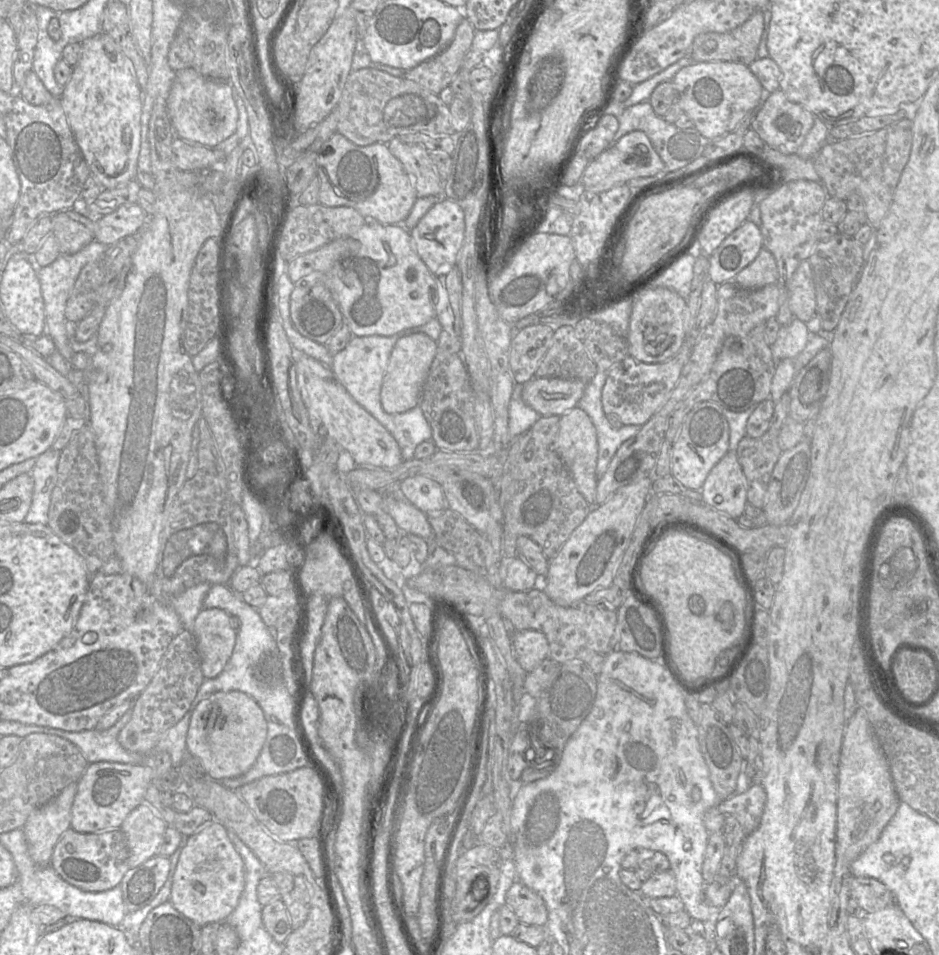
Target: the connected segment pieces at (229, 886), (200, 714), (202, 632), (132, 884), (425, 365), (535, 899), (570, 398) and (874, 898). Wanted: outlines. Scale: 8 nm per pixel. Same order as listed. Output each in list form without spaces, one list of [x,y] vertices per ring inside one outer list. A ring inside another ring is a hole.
[[[214,819],[187,837],[173,875],[169,902],[177,911],[202,927],[224,921],[238,905],[244,887],[244,862],[225,826]]]
[[[238,690],[218,691],[201,700],[194,709],[186,737],[187,751],[201,759],[210,778],[237,777],[257,760],[267,730],[265,714],[254,698]]]
[[[202,608],[194,621],[192,632],[205,678],[216,677],[232,655],[237,632],[230,624],[230,617],[219,608]]]
[[[155,855],[135,868],[130,868],[119,883],[126,912],[149,904],[166,882],[171,867],[169,857]]]
[[[411,333],[396,341],[390,354],[380,392],[381,405],[385,412],[403,413],[419,405],[423,387],[436,354],[436,341],[424,333]]]
[[[515,881],[507,891],[506,905],[513,910],[520,923],[545,927],[548,912],[544,900],[521,881]]]
[[[533,377],[523,384],[520,396],[541,416],[561,416],[577,407],[586,384],[579,379]]]
[[[849,876],[849,895],[867,913],[895,903],[894,896],[886,885],[871,877]]]

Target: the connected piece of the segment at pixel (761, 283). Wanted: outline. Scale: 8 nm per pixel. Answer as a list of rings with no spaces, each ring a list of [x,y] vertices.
[[[762,247],[753,262],[742,269],[734,278],[734,282],[742,288],[757,289],[778,282],[779,272],[775,257]]]

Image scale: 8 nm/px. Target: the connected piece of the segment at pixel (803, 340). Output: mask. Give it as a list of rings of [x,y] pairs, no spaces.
[[[794,317],[790,324],[780,328],[776,341],[770,345],[773,359],[795,358],[806,346],[808,336],[806,324]]]

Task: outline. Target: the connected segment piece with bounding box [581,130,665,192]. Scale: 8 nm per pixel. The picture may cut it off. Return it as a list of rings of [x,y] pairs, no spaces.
[[[635,130],[612,143],[599,156],[592,160],[584,170],[581,183],[586,191],[603,192],[617,185],[626,184],[639,177],[654,176],[664,171],[665,165],[648,136]]]

